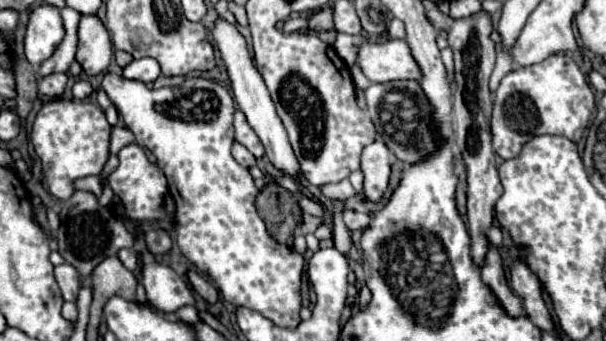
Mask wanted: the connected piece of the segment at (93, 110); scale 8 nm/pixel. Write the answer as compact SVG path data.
M57 98L43 104L33 122L31 142L37 156L41 158L49 192L55 198L67 200L75 192L73 180L101 174L109 158L109 134L111 126L105 118L105 112L91 102Z

